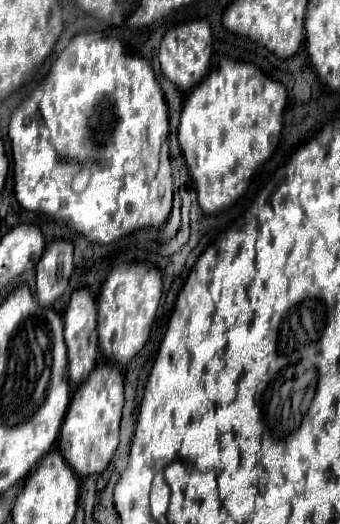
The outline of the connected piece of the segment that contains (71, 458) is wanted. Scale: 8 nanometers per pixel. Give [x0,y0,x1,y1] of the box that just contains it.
[58,360,124,478]

